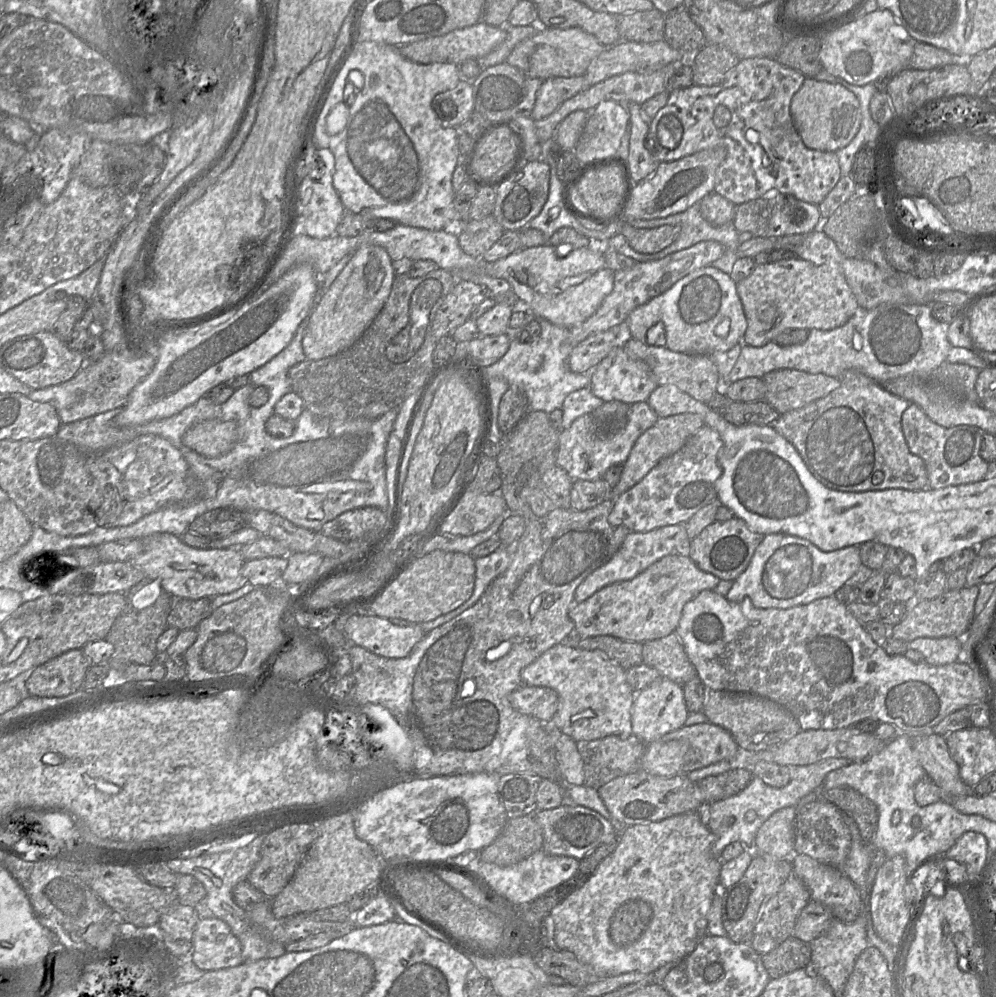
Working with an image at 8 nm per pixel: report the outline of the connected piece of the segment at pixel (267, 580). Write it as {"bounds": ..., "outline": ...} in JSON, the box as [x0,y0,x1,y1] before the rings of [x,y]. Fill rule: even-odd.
{"bounds":[242,557,287,587],"outline":[[[287,557],[246,560],[242,568],[243,575],[254,587],[280,584],[287,563]]]}

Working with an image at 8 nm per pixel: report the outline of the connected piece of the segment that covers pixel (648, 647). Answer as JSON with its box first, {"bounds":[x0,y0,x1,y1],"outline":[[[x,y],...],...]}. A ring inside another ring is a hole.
{"bounds":[642,633,696,685],"outline":[[[676,633],[643,643],[642,655],[644,664],[680,685],[696,676],[696,669]]]}

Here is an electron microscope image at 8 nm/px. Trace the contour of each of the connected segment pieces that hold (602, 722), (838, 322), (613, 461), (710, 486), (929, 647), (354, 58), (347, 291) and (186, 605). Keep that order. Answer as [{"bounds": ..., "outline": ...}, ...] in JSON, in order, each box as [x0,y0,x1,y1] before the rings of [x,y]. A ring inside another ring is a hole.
[{"bounds":[521,642,636,744],"outline":[[[567,642],[559,643],[521,671],[522,685],[547,687],[555,690],[559,696],[559,708],[552,718],[552,727],[566,734],[578,744],[615,735],[622,738],[632,736],[632,706],[636,692],[626,680],[626,670],[609,659],[601,651],[584,650]]]},{"bounds":[737,258,859,347],"outline":[[[800,258],[757,264],[748,277],[737,283],[737,293],[747,319],[742,344],[754,347],[772,342],[789,329],[841,327],[859,307],[838,265],[815,265]]]},{"bounds":[555,402,660,480],"outline":[[[647,402],[630,404],[626,422],[617,429],[599,426],[591,413],[577,417],[568,428],[559,433],[555,464],[564,469],[573,480],[602,479],[613,465],[622,465],[640,435],[653,426],[660,417]]]},{"bounds":[609,424,722,532],"outline":[[[704,424],[679,451],[661,460],[640,482],[614,499],[609,523],[625,527],[630,532],[648,532],[667,525],[686,524],[701,508],[718,500],[716,484],[722,475],[722,468],[717,455],[722,446],[719,433]]]},{"bounds":[907,637,962,666],"outline":[[[956,637],[916,638],[907,643],[908,650],[920,652],[925,662],[942,666],[962,659],[961,639]]]},{"bounds":[312,41,461,231],"outline":[[[373,41],[357,42],[344,65],[337,73],[333,86],[327,100],[315,121],[312,141],[320,149],[329,149],[335,158],[333,173],[333,187],[337,191],[344,208],[352,213],[359,214],[364,218],[390,219],[397,224],[421,228],[431,231],[451,229],[458,223],[458,214],[454,206],[454,190],[452,186],[452,175],[456,166],[461,162],[461,155],[457,146],[458,129],[443,126],[431,106],[433,98],[442,92],[451,90],[460,82],[458,65],[453,63],[419,64],[404,58],[399,53],[398,46],[390,46]],[[352,70],[359,71],[364,77],[362,89],[353,88],[348,81],[348,75]]]},{"bounds":[302,245,396,360],"outline":[[[362,245],[353,254],[308,318],[302,347],[306,360],[334,356],[354,344],[383,308],[396,276],[392,259],[378,245]]]},{"bounds":[168,597,213,631],"outline":[[[203,597],[196,600],[174,599],[173,607],[168,615],[168,627],[179,631],[197,628],[198,624],[213,612],[211,598]]]}]

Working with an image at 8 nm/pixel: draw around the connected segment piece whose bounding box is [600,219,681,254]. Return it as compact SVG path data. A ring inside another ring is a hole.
M624 219L617 223L600 226L606 227L606 240L614 235L622 234L635 251L644 254L652 254L665 249L678 238L681 232L681 227L677 225L663 225L651 229L637 229L632 227L628 223L625 224Z

